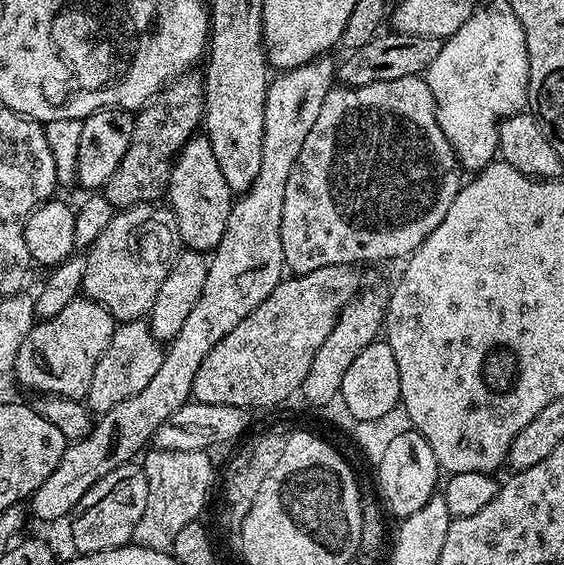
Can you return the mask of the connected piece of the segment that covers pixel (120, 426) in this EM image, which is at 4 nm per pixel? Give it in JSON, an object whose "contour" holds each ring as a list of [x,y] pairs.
{"contour":[[[328,57],[312,59],[306,65],[294,67],[277,74],[280,76],[278,76],[277,79],[275,76],[275,78],[269,82],[268,92],[266,93],[266,109],[264,110],[264,132],[262,133],[262,169],[258,171],[258,177],[254,181],[252,188],[250,188],[248,192],[245,192],[240,198],[237,198],[232,204],[232,212],[230,213],[230,221],[226,225],[226,233],[222,233],[222,241],[216,247],[215,251],[211,252],[206,285],[202,289],[202,297],[198,297],[198,305],[194,305],[194,309],[190,309],[190,317],[186,317],[186,322],[182,324],[182,329],[180,329],[175,338],[167,344],[162,365],[158,369],[158,373],[154,373],[154,378],[150,381],[150,385],[146,385],[146,389],[142,389],[142,393],[138,393],[126,401],[120,401],[118,405],[114,405],[114,409],[103,412],[103,414],[95,420],[93,429],[86,438],[69,442],[68,447],[62,453],[62,461],[58,461],[54,473],[50,473],[50,477],[46,477],[46,481],[42,481],[40,488],[30,497],[30,511],[35,518],[37,515],[38,518],[45,519],[48,523],[54,522],[55,519],[65,518],[64,520],[67,520],[69,516],[75,512],[84,494],[87,493],[95,483],[102,481],[102,477],[106,477],[106,473],[110,473],[122,465],[133,462],[133,460],[137,458],[135,455],[138,454],[140,450],[143,452],[145,448],[155,440],[156,430],[162,425],[162,421],[166,421],[166,417],[173,415],[182,404],[192,399],[192,386],[194,385],[195,378],[198,377],[198,369],[202,365],[202,361],[206,361],[210,349],[214,349],[214,345],[218,345],[218,341],[222,341],[222,337],[226,337],[226,333],[230,333],[234,330],[235,327],[280,284],[281,278],[286,271],[284,266],[284,254],[282,253],[282,233],[280,232],[282,229],[282,207],[286,201],[286,181],[290,181],[290,173],[302,153],[302,144],[306,141],[306,133],[310,133],[310,129],[314,129],[314,120],[318,118],[318,112],[322,110],[322,101],[326,101],[326,93],[330,93],[333,89],[334,80],[338,75],[338,67],[335,62],[332,64],[330,60],[331,58]]]}

